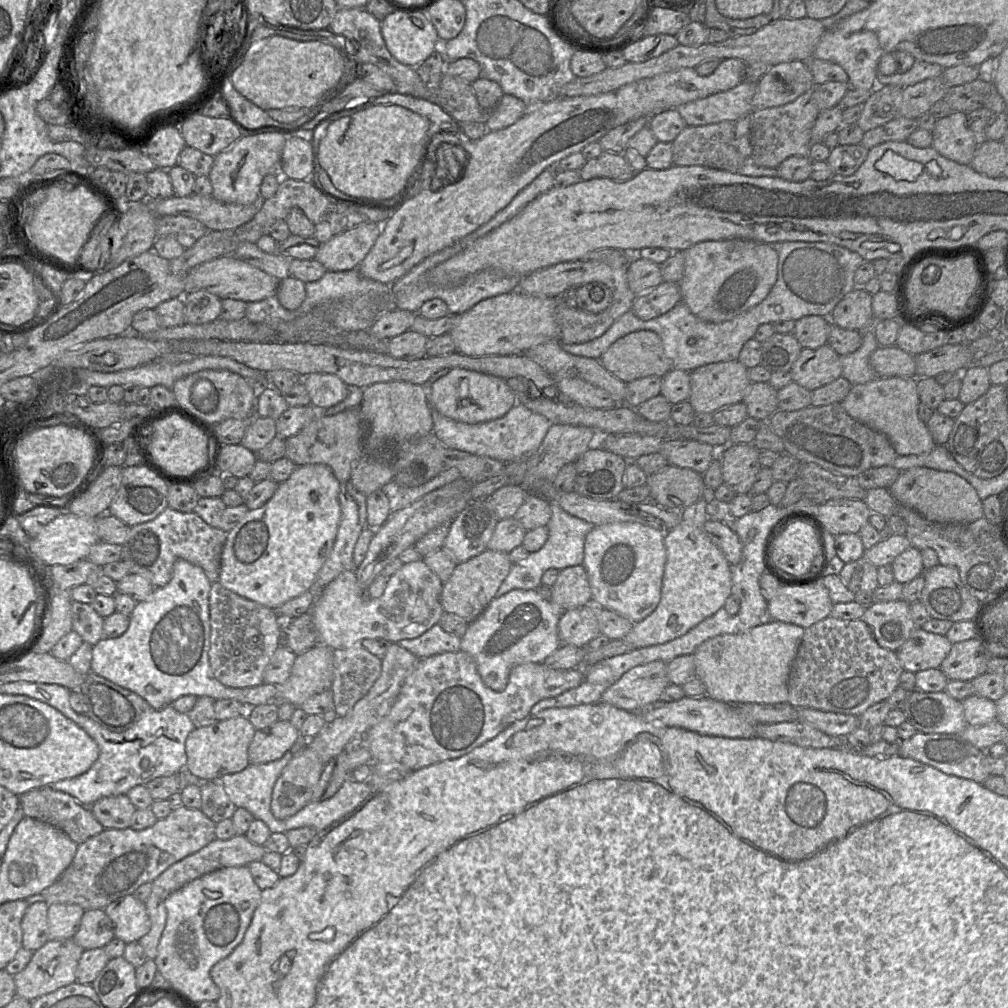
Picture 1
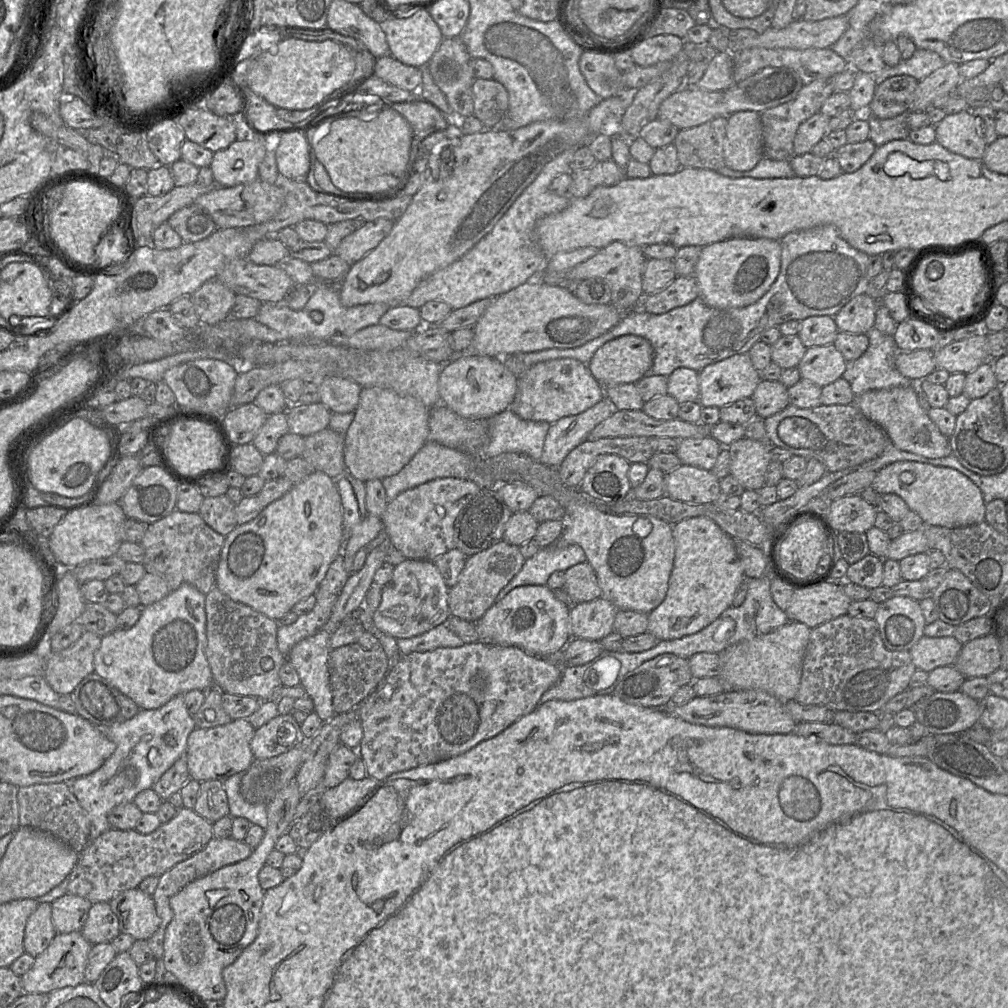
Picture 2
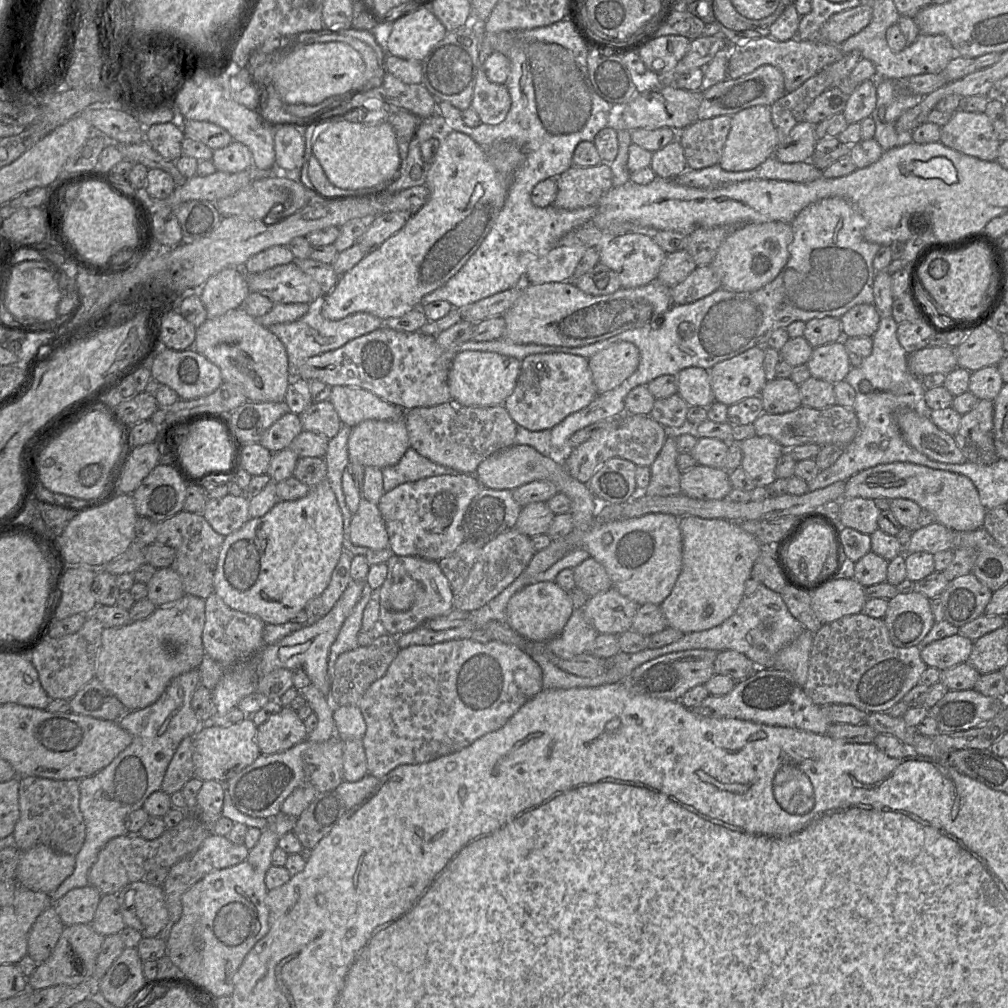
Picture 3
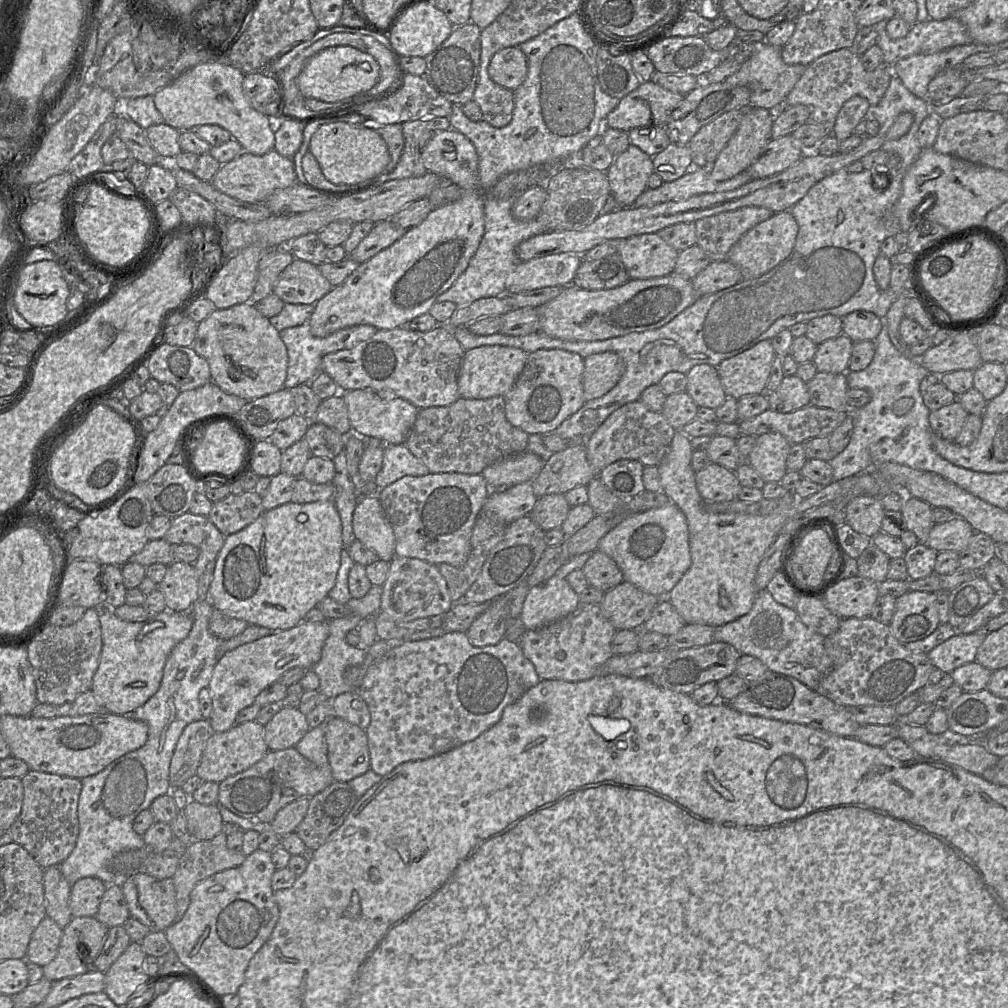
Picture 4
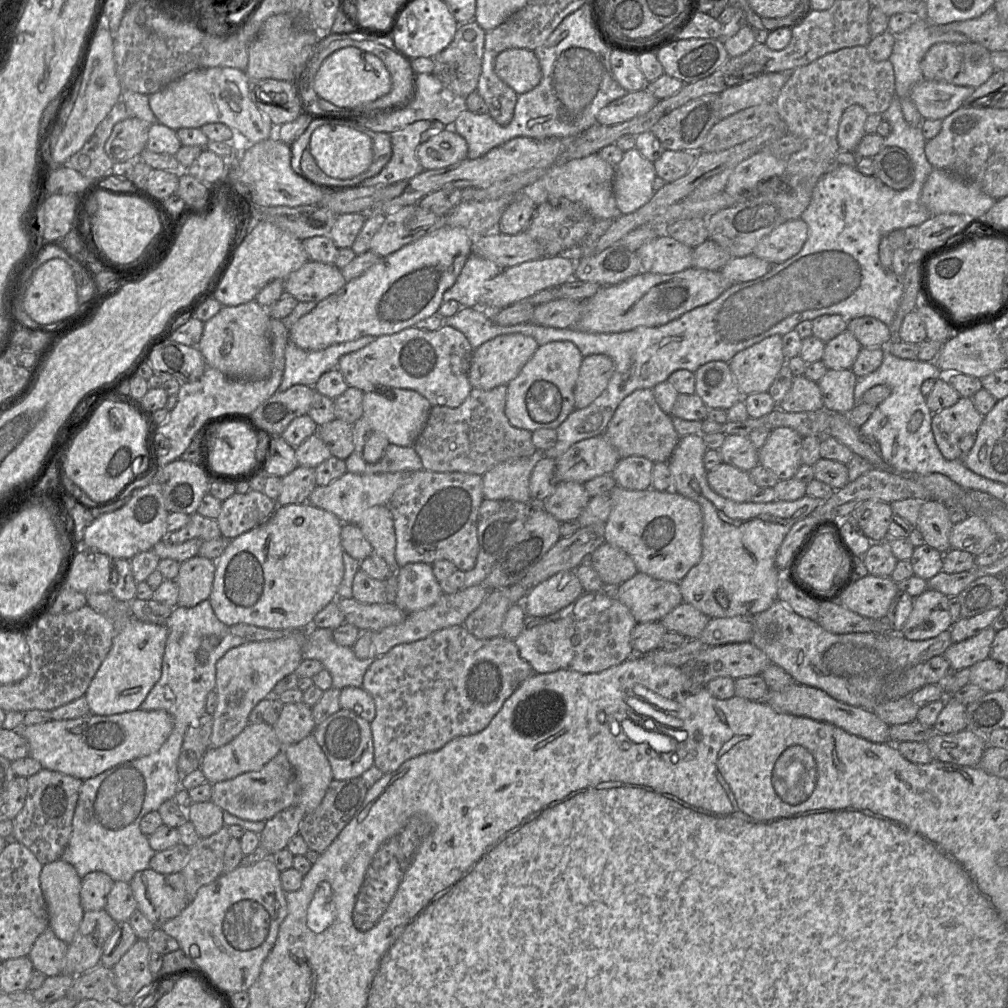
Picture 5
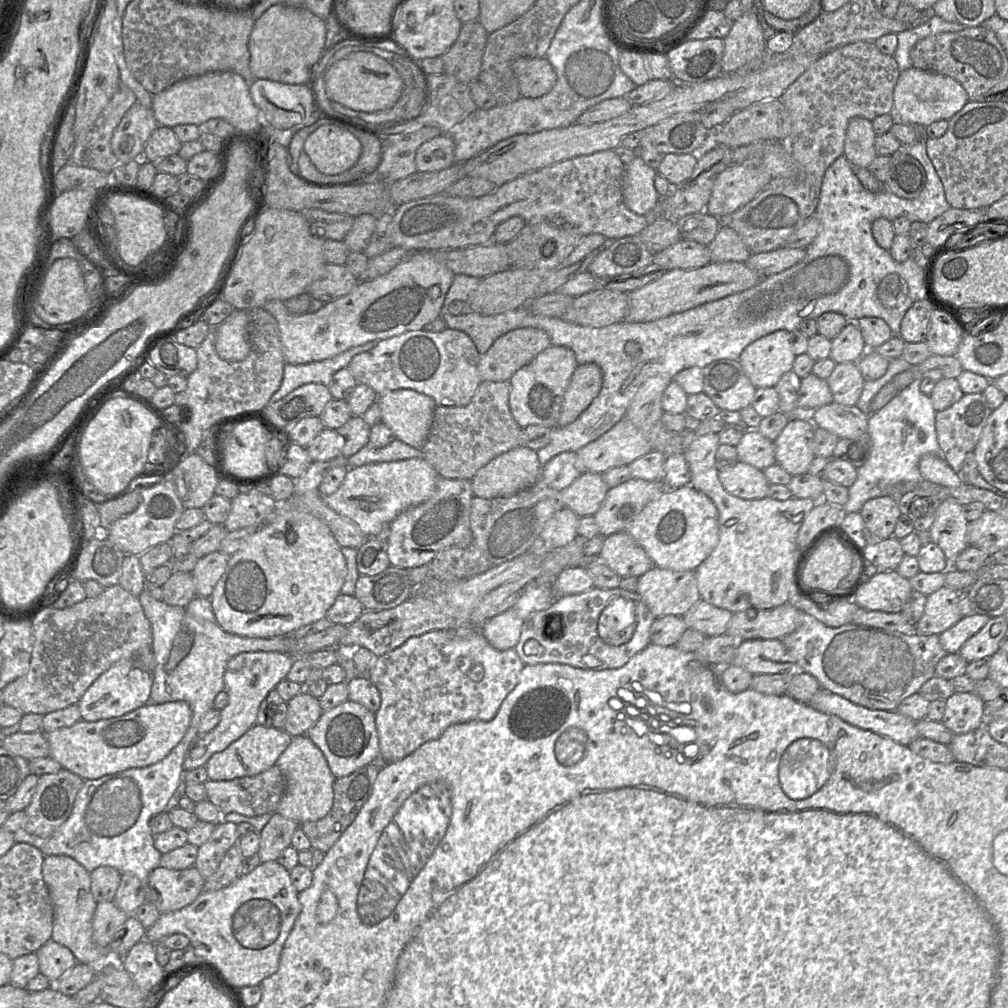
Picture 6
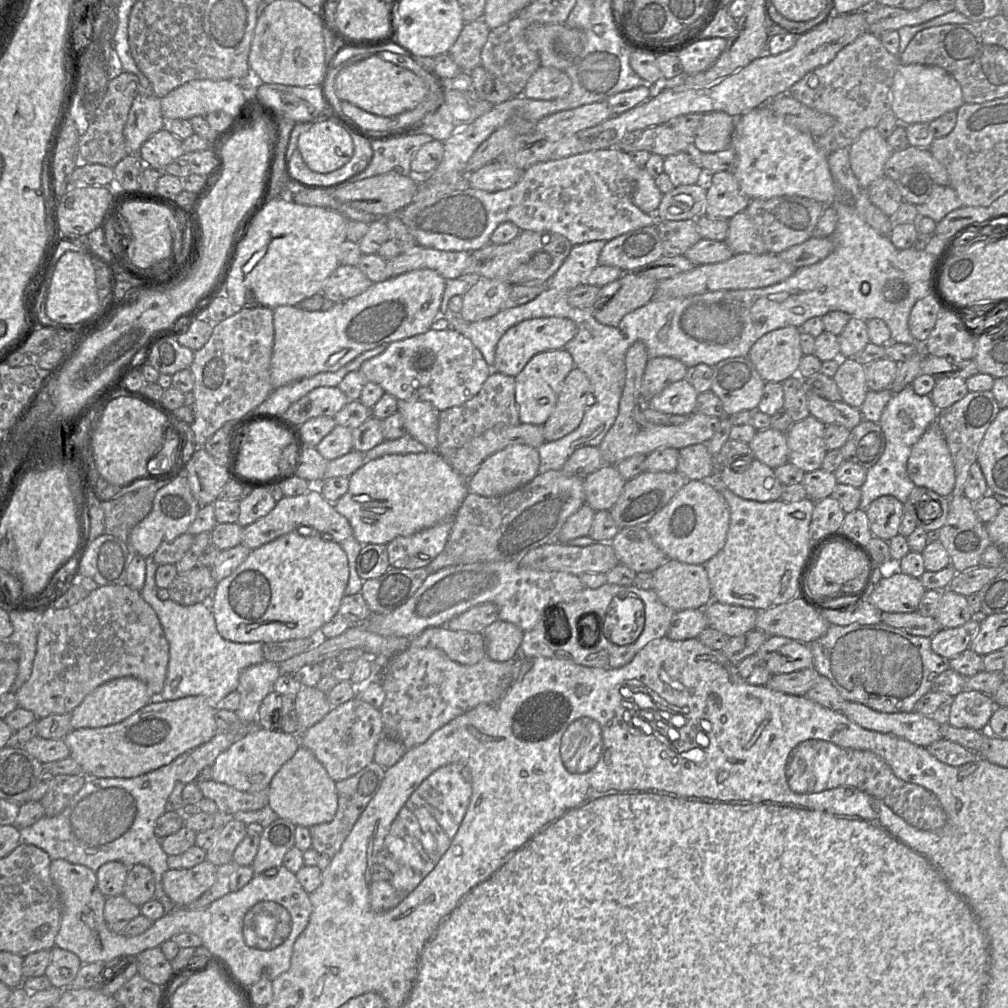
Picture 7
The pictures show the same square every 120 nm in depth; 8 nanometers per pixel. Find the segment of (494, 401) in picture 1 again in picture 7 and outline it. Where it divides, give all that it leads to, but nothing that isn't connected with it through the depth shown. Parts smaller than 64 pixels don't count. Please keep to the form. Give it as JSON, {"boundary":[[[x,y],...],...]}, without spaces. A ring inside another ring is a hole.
{"boundary":[[[545,317],[522,321],[508,329],[500,338],[495,352],[493,371],[515,377],[538,353],[562,349],[578,332],[576,323],[568,318]]]}

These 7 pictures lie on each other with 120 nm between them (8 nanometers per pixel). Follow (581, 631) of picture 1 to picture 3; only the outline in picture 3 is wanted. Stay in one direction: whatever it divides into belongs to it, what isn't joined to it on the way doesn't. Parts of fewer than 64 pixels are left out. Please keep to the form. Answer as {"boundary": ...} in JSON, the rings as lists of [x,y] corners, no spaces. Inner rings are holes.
{"boundary":[[[615,588],[589,597],[581,608],[585,618],[599,634],[619,635],[632,630],[640,606],[621,595]]]}

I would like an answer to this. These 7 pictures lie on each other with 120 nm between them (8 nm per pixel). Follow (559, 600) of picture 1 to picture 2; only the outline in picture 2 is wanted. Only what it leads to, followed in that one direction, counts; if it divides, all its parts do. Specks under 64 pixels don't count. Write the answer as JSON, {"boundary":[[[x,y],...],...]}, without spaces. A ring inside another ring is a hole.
{"boundary":[[[587,562],[576,564],[565,572],[563,589],[574,603],[589,602],[602,595],[596,573]]]}

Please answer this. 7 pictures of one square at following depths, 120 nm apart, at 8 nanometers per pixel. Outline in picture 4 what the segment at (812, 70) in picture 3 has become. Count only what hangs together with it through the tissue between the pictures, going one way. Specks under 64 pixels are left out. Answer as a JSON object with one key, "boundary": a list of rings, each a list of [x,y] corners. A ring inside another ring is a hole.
{"boundary":[[[765,40],[746,45],[751,45],[751,56],[741,65],[737,72],[727,77],[724,82],[733,86],[747,87],[750,90],[750,107],[759,107],[775,112],[779,107],[784,105],[784,99],[801,78],[807,66],[802,64],[786,64],[781,56],[782,47],[771,45]]]}

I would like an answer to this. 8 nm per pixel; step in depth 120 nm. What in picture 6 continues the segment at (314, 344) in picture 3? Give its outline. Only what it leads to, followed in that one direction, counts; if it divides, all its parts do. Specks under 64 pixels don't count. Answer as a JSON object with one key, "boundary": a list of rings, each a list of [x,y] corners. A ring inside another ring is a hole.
{"boundary":[[[368,341],[332,358],[321,361],[298,365],[285,363],[282,383],[279,389],[271,396],[269,403],[279,401],[293,390],[305,384],[317,383],[328,386],[333,375],[338,370],[346,368],[354,356],[373,349],[379,341]]]}

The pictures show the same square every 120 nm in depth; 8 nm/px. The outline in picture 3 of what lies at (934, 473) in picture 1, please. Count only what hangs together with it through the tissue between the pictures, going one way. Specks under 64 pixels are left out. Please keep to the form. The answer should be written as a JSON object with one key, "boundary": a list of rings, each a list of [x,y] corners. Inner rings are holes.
{"boundary":[[[893,462],[860,471],[845,481],[843,498],[904,498],[929,511],[936,522],[954,531],[973,531],[983,527],[986,509],[977,488],[966,476],[926,466]]]}

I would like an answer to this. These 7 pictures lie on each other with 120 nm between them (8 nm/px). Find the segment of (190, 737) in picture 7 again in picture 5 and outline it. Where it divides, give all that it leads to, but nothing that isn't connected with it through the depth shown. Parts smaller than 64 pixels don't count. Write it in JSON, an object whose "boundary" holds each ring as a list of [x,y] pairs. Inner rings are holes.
{"boundary":[[[137,709],[110,716],[88,714],[76,719],[50,720],[31,726],[22,725],[15,730],[27,740],[29,757],[37,760],[44,769],[84,781],[96,777],[121,763],[155,753],[166,742],[173,726],[171,715],[164,710],[144,711]]]}

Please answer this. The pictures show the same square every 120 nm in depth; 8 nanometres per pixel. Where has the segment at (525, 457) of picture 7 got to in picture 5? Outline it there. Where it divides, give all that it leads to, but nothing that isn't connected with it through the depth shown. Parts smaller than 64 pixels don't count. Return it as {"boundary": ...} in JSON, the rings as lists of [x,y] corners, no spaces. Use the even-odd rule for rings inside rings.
{"boundary":[[[517,458],[488,470],[482,475],[484,499],[531,502],[529,483],[534,461],[532,458]]]}

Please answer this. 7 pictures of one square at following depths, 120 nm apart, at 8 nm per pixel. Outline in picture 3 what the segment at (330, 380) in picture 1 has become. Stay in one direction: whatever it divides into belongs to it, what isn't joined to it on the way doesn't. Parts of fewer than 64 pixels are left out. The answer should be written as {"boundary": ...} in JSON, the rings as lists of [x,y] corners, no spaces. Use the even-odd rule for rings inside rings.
{"boundary":[[[333,386],[329,400],[342,424],[351,428],[365,420],[404,419],[406,412],[363,388]]]}

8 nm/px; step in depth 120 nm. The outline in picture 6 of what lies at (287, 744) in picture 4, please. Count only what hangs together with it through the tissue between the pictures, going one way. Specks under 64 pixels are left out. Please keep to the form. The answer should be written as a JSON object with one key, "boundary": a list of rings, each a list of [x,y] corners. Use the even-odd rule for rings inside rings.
{"boundary":[[[303,691],[287,702],[283,730],[292,737],[306,735],[307,731],[316,724],[322,712],[319,699]]]}

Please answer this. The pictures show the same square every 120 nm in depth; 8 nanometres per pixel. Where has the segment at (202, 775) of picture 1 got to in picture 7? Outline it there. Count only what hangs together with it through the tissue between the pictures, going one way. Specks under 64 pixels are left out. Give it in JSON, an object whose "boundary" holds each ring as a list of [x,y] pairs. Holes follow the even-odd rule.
{"boundary":[[[255,727],[237,738],[226,751],[219,754],[211,766],[211,779],[240,791],[249,793],[262,791],[268,788],[281,766],[291,759],[300,747],[299,735]]]}

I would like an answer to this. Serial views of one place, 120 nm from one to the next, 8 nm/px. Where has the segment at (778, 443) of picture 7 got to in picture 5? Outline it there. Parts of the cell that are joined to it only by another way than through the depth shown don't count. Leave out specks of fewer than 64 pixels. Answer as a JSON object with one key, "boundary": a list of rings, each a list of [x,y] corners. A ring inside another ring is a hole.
{"boundary":[[[726,435],[724,443],[718,449],[723,463],[733,465],[749,472],[759,465],[758,450],[755,449],[748,436]]]}

